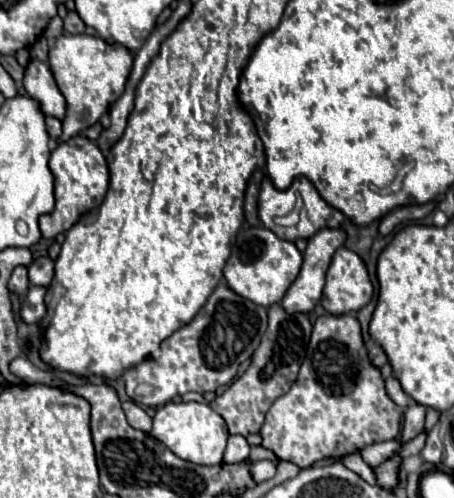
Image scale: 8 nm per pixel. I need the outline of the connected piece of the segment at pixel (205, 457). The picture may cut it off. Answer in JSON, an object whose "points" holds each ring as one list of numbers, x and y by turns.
{"points":[[168,402,154,416,154,428,150,430,154,438,158,438,166,448,170,448,178,458,188,460,192,464,214,466,222,464,228,430,226,422,220,414,216,414,208,404,198,402]]}

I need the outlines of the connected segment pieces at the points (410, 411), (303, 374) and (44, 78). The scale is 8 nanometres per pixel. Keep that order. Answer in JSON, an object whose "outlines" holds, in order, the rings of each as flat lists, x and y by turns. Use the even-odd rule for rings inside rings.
{"outlines":[[[414,404,414,406,406,408,400,442,408,442,408,440,412,440,416,434,420,434,424,430,424,414,426,414,426,408,420,406,420,404]],[[324,314,314,324,298,380,292,384,292,388,286,394,282,394,270,406,266,420,260,428,260,436,262,436,262,446,272,450,280,460,288,460,306,468,316,460,324,460,330,456,342,458,346,454,362,450,368,444,394,440,400,434,400,424,402,424,402,408,388,398,380,370,370,364,358,320,350,314,342,314,342,316]],[[30,62,26,66,26,78,24,88,32,100,38,100,42,114,54,116,58,120,66,118,66,100,62,92,58,90,52,70,44,62]]]}

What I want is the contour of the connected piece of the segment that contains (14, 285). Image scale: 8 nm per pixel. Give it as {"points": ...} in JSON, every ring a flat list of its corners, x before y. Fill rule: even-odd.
{"points":[[26,266,14,268,14,272,10,276,10,282,8,282,10,292,16,292,18,296,24,296,26,290,28,290,28,286,30,284,28,284,28,270,26,270]]}

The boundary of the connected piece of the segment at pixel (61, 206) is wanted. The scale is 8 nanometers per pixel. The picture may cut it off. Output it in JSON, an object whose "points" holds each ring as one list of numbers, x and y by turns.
{"points":[[72,136,68,142,62,142,56,146,56,150,50,156,48,168,54,176,54,198,56,206,52,214,40,216,40,226,42,226,42,236,44,238,54,238,62,232,68,232,82,214,90,212,98,204,102,204,106,190,108,190,108,166,94,142,90,142,86,136]]}

